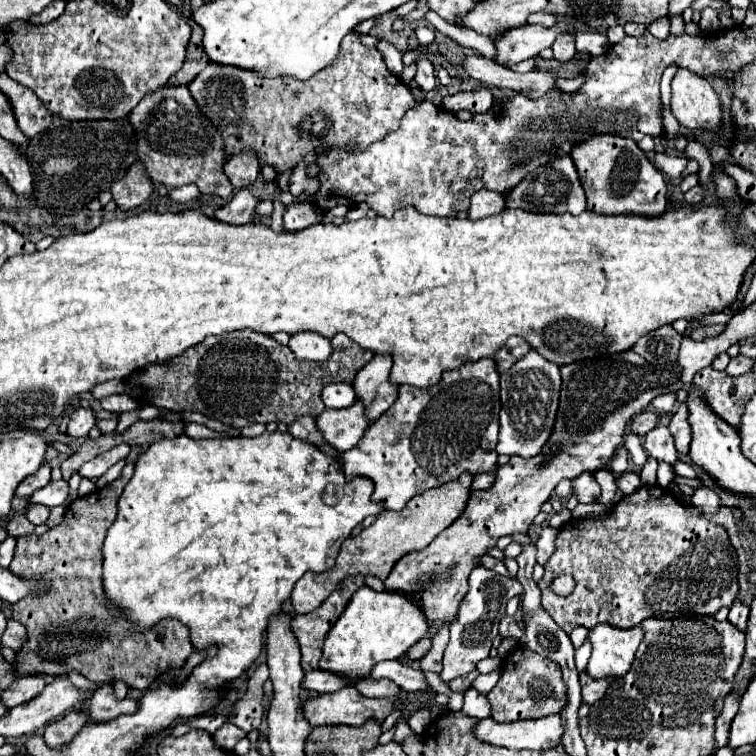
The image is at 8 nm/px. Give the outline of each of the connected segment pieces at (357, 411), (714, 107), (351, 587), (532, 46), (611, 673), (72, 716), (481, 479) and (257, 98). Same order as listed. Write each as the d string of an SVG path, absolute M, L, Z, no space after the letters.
M357 401L347 409L325 409L317 419L317 429L321 431L323 439L333 445L339 453L351 449L357 445L357 441L363 437L365 429L369 427L365 413L363 413L363 403Z
M679 69L671 81L671 113L687 129L715 129L721 121L719 97L705 77Z
M347 577L317 609L313 609L313 613L293 617L293 631L295 631L301 651L303 651L303 671L305 673L319 669L323 641L325 641L329 629L343 613L345 605L349 603L349 597L363 583L365 583L365 577Z
M565 21L557 23L551 29L541 27L541 25L521 25L521 27L509 29L503 35L493 39L495 51L497 51L495 63L499 63L499 65L521 63L529 57L535 57L545 47L551 47L555 37L565 31L573 31L573 27L567 25Z
M595 625L589 631L589 641L593 645L591 659L587 663L587 673L593 679L621 677L629 671L633 655L643 639L641 627L617 629L613 625Z
M77 711L67 713L65 717L61 717L57 721L51 721L45 727L43 739L51 749L61 749L63 745L67 745L83 729L85 723L87 723L85 713L77 713Z
M496 464L495 468L490 472L474 476L471 491L490 488L495 481L498 468L499 466Z
M349 33L349 37L341 41L341 49L333 65L321 69L305 81L297 81L295 77L257 77L257 73L249 73L247 69L235 69L235 65L209 63L191 81L189 91L201 113L211 119L211 123L223 137L225 163L241 151L249 149L257 155L259 167L271 165L277 175L293 171L307 153L319 153L319 149L349 147L349 151L353 153L369 147L373 141L381 141L381 137L399 127L401 117L417 103L411 89L387 69L383 55L377 49L367 49L365 45L361 45L357 33Z

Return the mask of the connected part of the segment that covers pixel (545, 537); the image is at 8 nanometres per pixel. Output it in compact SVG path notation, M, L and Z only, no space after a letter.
M545 527L543 531L541 531L541 535L539 535L539 539L537 539L537 545L539 545L539 563L543 565L549 557L551 557L551 553L553 553L553 549L555 549L555 535L557 535L557 529L553 529L553 527Z

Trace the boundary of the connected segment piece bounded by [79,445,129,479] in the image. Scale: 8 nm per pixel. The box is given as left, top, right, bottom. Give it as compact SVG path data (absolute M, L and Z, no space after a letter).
M117 445L115 449L111 449L109 453L101 453L101 455L97 455L93 461L87 461L81 469L79 469L79 473L81 473L81 477L87 477L87 479L97 479L97 477L101 477L111 465L115 465L117 461L121 461L121 459L125 459L129 455L129 445Z

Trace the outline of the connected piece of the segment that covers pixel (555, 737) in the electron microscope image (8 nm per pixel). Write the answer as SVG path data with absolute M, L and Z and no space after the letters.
M559 715L513 723L497 723L495 719L485 717L477 721L473 735L485 743L507 749L551 749L561 741L563 727Z

